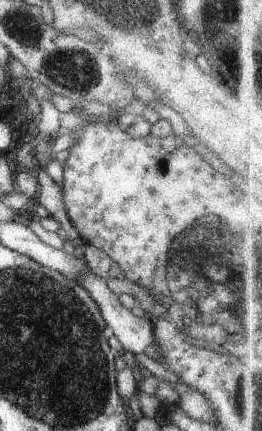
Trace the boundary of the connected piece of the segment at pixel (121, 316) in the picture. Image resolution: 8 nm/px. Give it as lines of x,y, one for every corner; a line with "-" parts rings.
90,267
80,277
79,285
88,291
95,305
98,305
108,333
120,341
124,351
140,355
146,351
148,345
155,344
152,318
138,317
124,307
117,299
118,295
108,288
106,280

